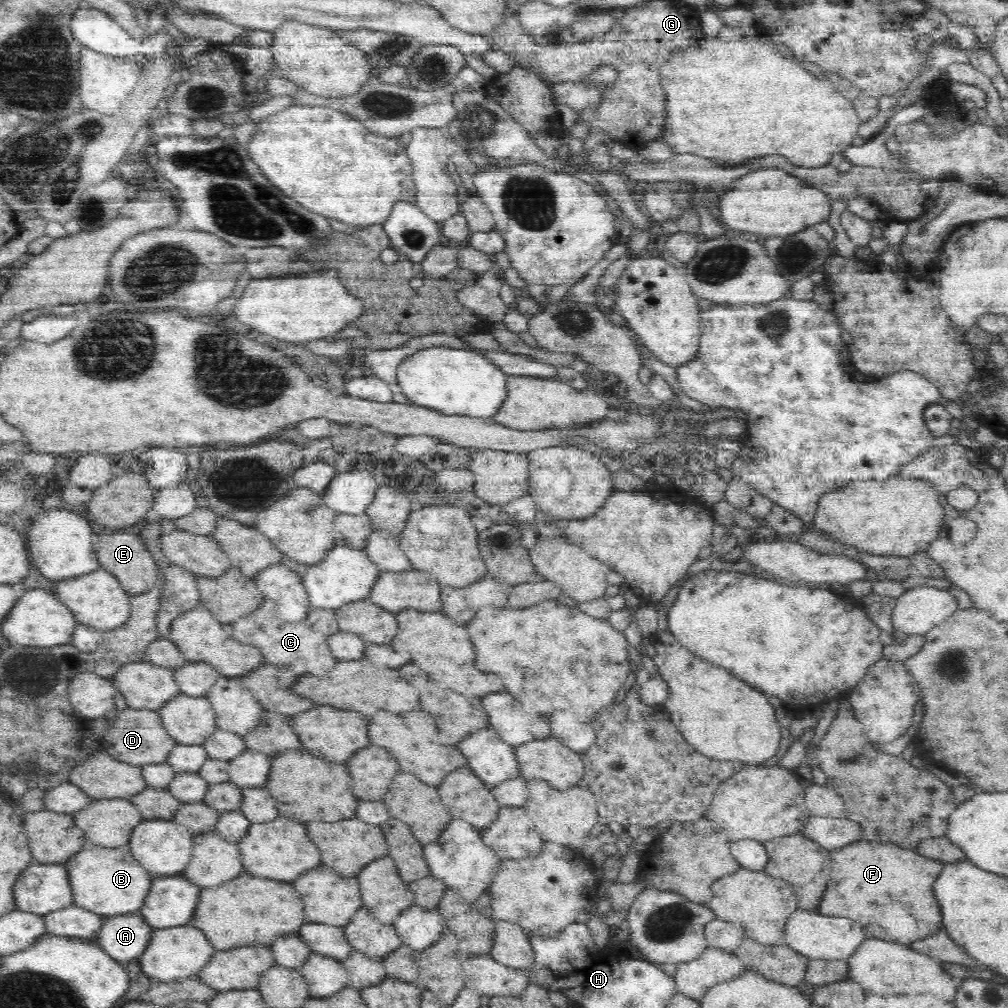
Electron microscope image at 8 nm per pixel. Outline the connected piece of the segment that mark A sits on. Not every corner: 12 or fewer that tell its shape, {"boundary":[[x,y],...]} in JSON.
{"boundary":[[138,913],[106,920],[96,944],[114,961],[134,960],[154,928]]}

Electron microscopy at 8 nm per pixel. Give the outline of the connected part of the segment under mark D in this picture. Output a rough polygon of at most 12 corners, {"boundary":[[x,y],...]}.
{"boundary":[[156,710],[120,711],[101,748],[139,767],[166,762],[177,744]]}

